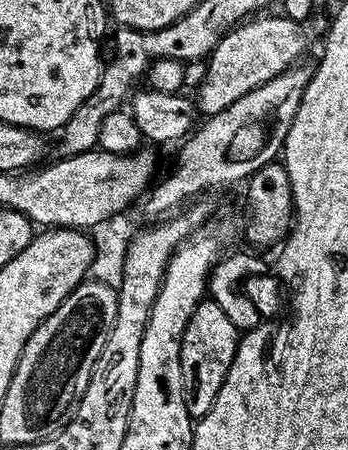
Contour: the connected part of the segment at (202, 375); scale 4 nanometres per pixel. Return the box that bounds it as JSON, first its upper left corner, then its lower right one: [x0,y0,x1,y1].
[181,300,239,420]

